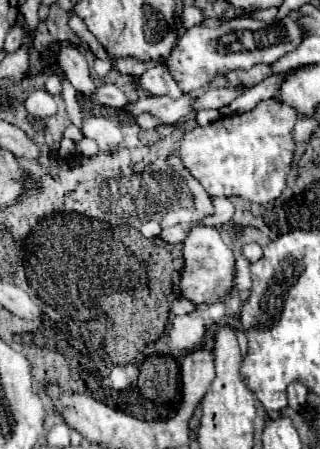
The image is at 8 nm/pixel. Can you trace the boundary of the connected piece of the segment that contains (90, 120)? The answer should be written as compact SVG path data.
M94 114L84 116L82 134L86 138L94 140L102 152L110 152L112 148L116 148L122 142L120 126L104 116L94 116Z

